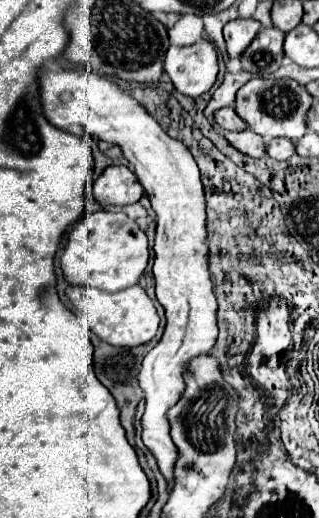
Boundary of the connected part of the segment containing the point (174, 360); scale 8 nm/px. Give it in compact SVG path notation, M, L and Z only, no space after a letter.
M41 70L39 74L39 86L41 86L41 102L43 102L43 112L47 120L61 128L67 130L73 124L81 124L93 138L97 136L99 140L107 140L111 144L119 144L123 150L123 156L133 164L135 174L145 188L151 206L157 214L157 236L155 236L155 260L153 260L153 274L155 274L155 292L157 300L165 308L165 318L167 326L161 336L161 340L155 344L155 348L143 358L141 372L139 372L139 386L145 394L145 412L141 418L143 426L143 444L149 448L149 452L155 456L161 474L165 476L167 490L173 490L175 478L173 478L173 466L179 460L177 446L171 442L169 436L169 420L167 420L167 410L177 404L181 398L181 392L185 392L185 380L183 374L189 368L189 362L195 356L207 354L217 340L217 298L213 292L213 278L209 272L209 248L205 244L207 240L207 228L205 228L205 190L199 178L199 168L197 162L193 160L191 152L171 136L141 108L137 100L133 100L129 94L121 92L117 84L111 80L91 72L91 70L63 70L63 72L49 72Z

